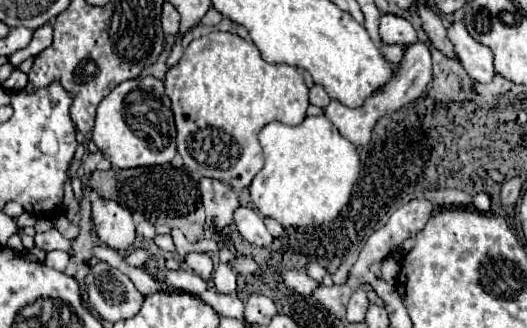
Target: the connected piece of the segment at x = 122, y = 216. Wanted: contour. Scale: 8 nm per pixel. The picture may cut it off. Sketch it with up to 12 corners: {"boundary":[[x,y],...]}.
{"boundary":[[114,200],[92,202],[98,238],[114,250],[134,244],[134,220]]}

